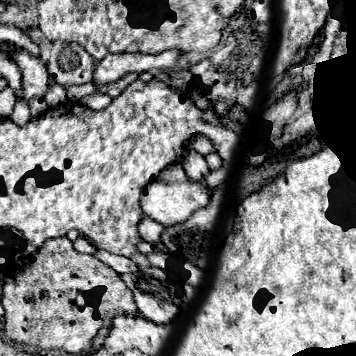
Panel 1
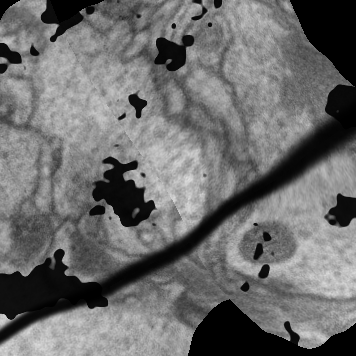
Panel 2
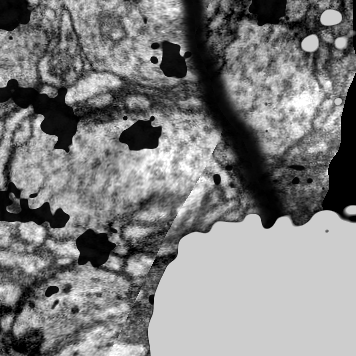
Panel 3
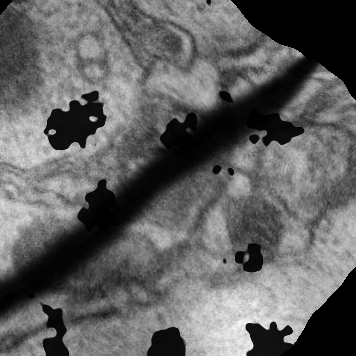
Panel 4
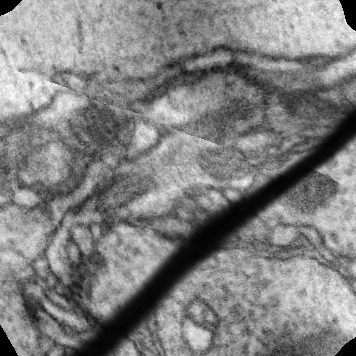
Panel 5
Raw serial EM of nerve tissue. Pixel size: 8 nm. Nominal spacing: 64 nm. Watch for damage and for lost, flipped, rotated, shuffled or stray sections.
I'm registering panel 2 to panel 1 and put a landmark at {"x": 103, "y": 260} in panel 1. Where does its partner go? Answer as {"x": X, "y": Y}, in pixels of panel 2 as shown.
{"x": 41, "y": 188}

